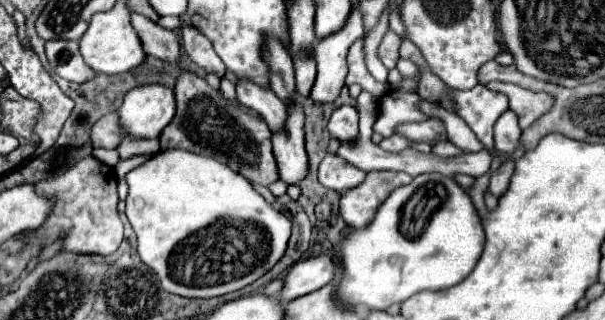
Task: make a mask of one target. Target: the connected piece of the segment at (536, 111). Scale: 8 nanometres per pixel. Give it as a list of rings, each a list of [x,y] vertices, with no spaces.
[[[492,81],[492,83],[488,83],[488,89],[500,91],[510,99],[510,109],[518,115],[522,129],[530,127],[554,103],[554,99],[548,93],[534,93],[534,91],[528,91],[524,87],[514,85],[514,83]]]

